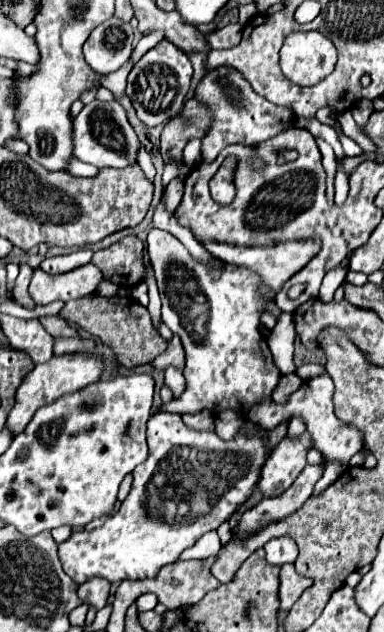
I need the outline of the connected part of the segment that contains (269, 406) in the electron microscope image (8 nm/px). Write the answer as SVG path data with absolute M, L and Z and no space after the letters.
M325 373L325 375L319 375L315 379L307 379L291 397L285 405L277 405L273 401L263 401L259 403L257 407L253 407L247 415L247 419L255 421L257 425L261 425L263 429L275 429L279 423L283 421L289 421L293 417L301 417L307 425L307 433L311 435L311 443L313 447L323 455L323 461L321 461L321 467L325 469L329 463L339 463L341 469L347 469L349 467L349 461L355 453L361 451L363 447L363 437L361 433L355 429L355 427L349 427L349 425L343 425L337 417L335 417L335 411L333 411L333 381L331 377Z

